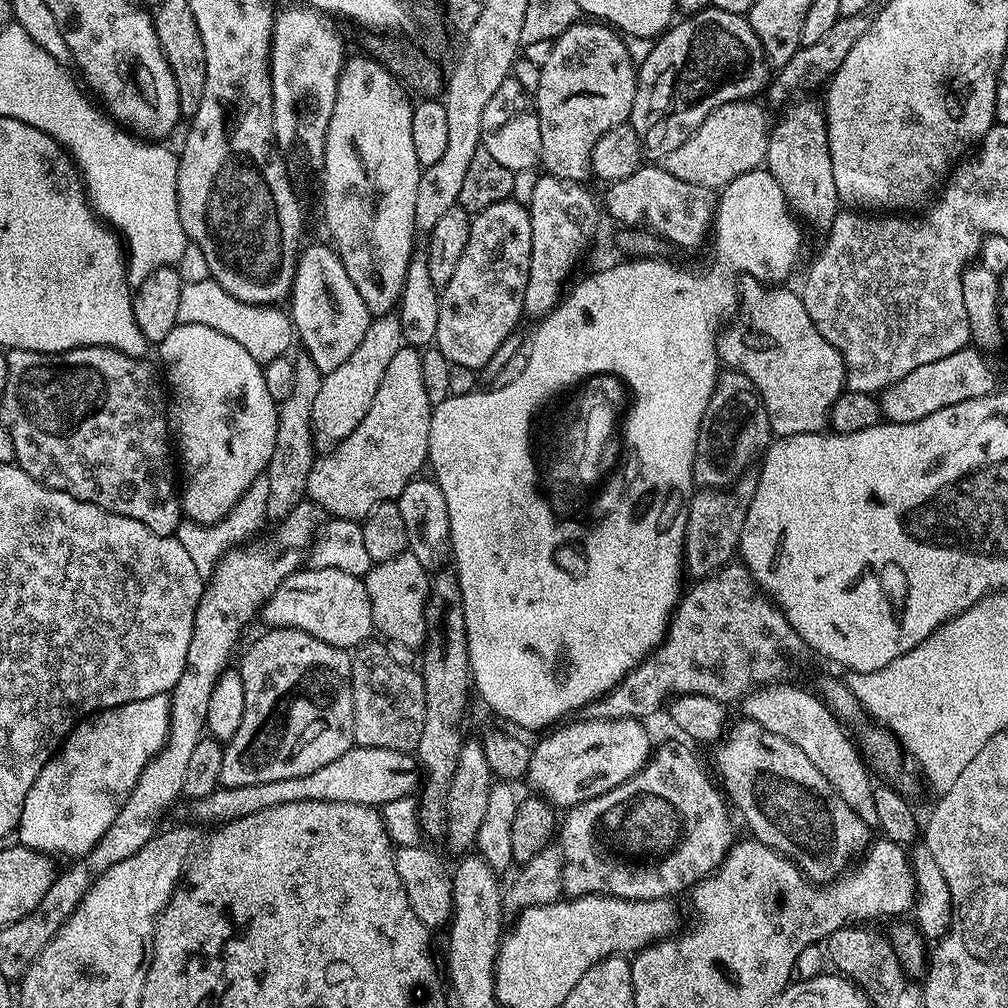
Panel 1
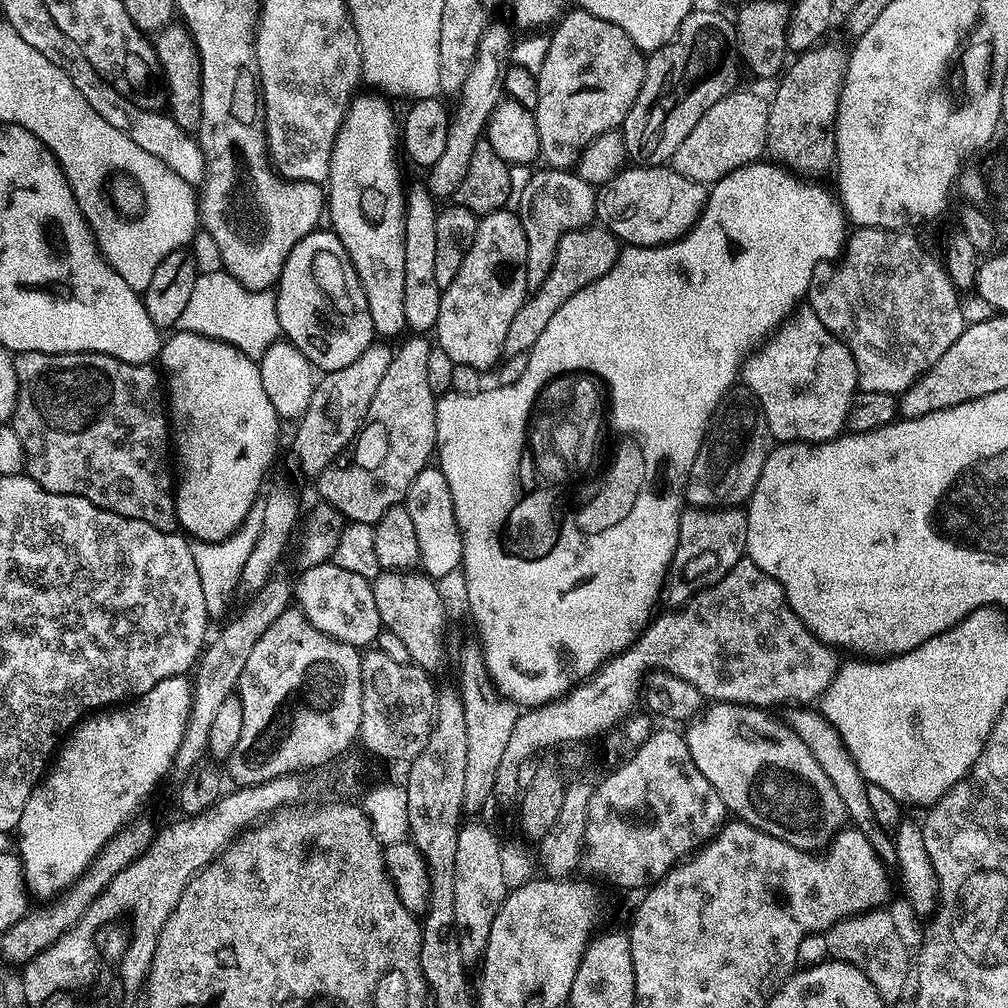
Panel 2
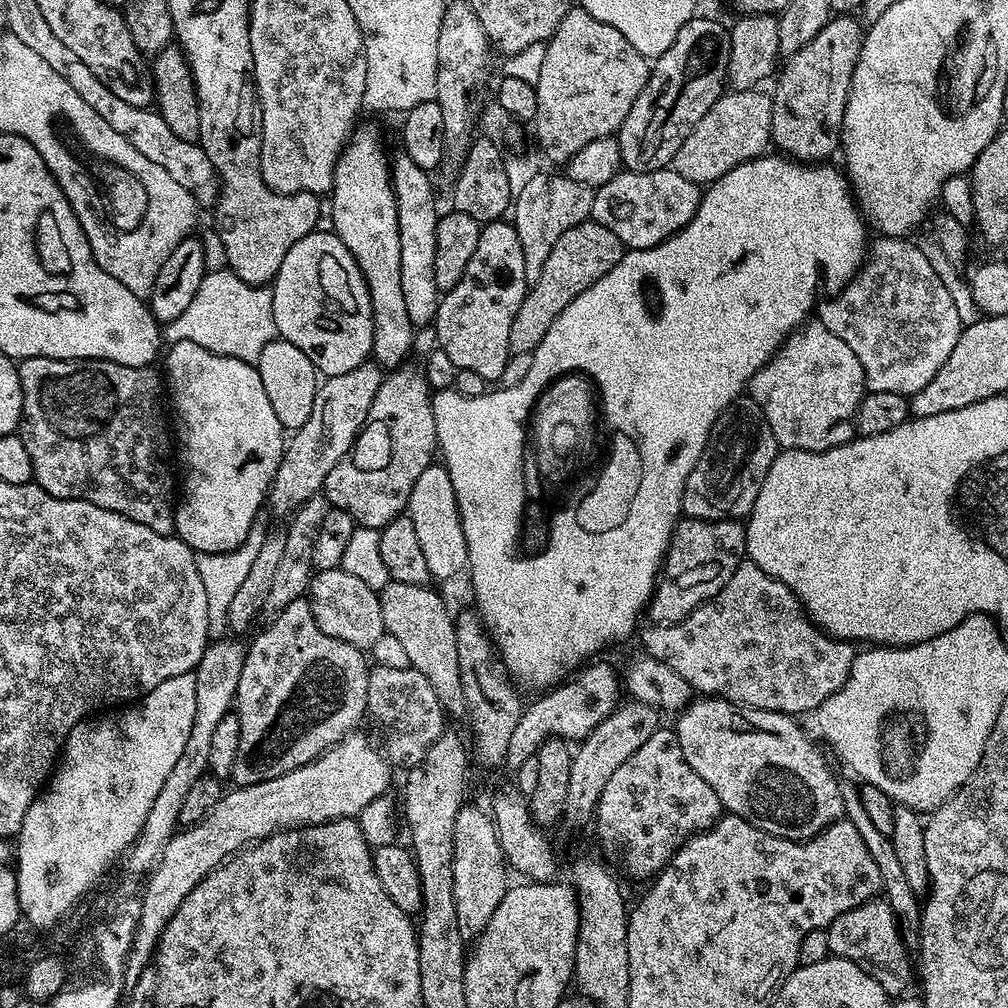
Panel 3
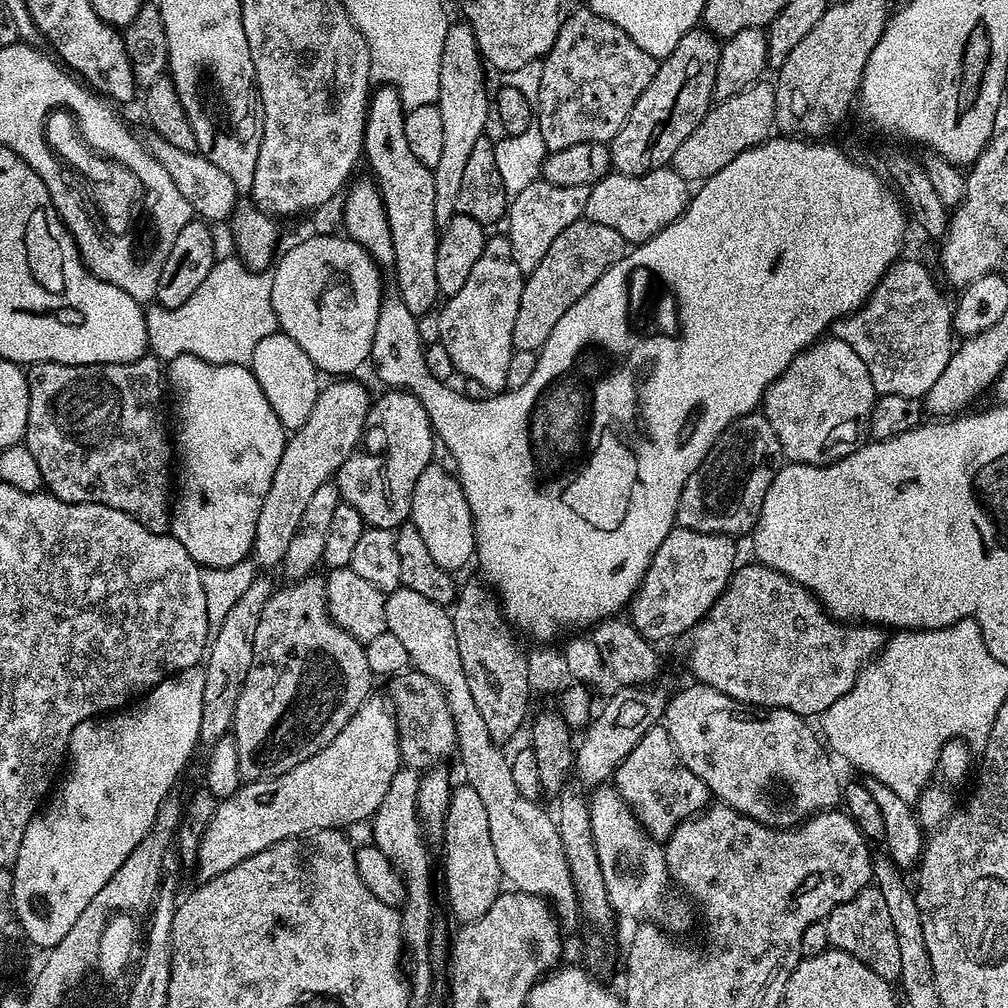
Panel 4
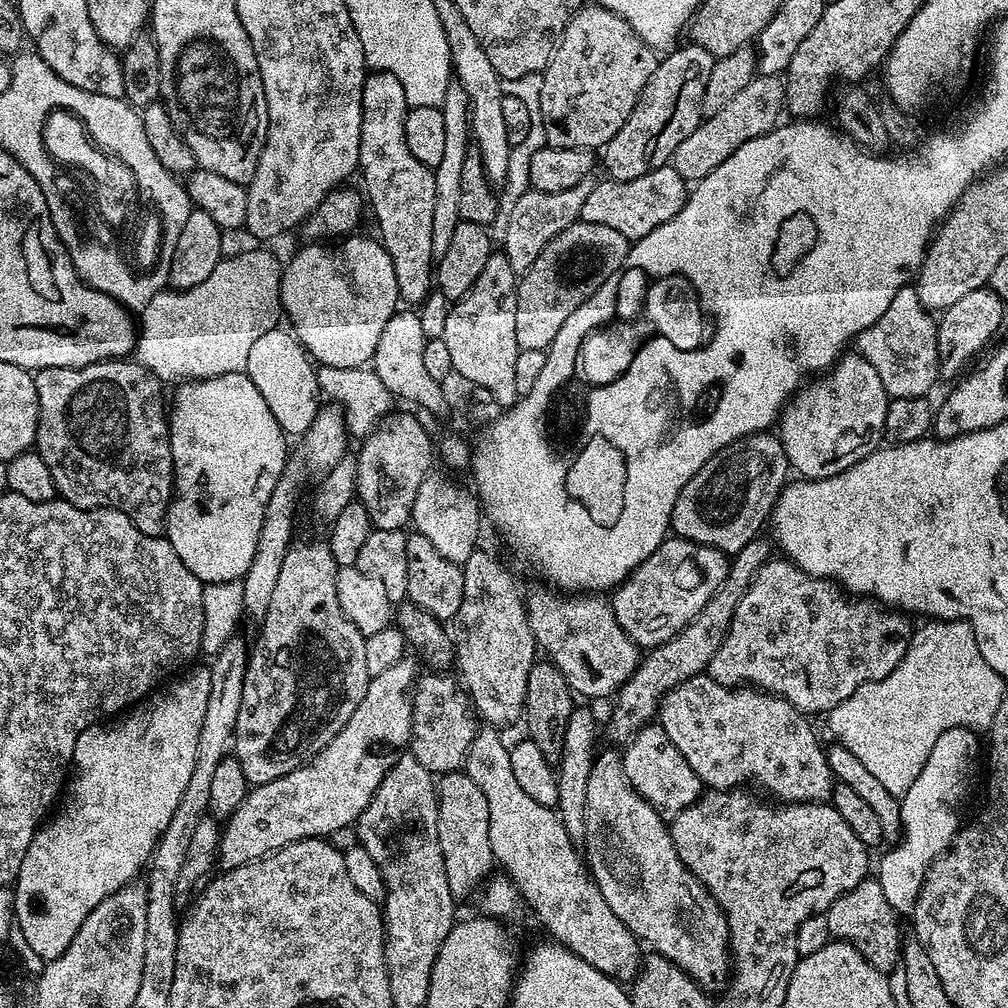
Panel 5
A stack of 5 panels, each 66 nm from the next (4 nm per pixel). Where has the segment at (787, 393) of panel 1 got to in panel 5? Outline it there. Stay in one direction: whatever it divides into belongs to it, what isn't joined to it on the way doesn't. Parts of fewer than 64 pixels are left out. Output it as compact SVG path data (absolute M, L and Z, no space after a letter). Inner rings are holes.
M855 350L845 351L831 368L813 380L813 384L805 383L795 392L778 421L788 467L805 480L842 474L842 470L881 447L890 399L882 378L878 378L878 370Z

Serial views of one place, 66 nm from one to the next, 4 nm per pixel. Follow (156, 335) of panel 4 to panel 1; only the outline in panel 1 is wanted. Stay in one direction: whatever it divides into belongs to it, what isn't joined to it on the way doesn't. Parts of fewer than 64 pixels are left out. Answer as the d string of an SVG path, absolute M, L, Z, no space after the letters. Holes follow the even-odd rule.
M211 278L202 282L185 283L182 299L178 302L178 324L201 324L213 326L226 338L234 338L238 346L250 354L261 366L268 365L272 360L289 355L288 347L294 343L292 318L283 307L271 304L247 304L241 300L220 298L216 304L216 320L212 318L212 296L224 296L222 286Z

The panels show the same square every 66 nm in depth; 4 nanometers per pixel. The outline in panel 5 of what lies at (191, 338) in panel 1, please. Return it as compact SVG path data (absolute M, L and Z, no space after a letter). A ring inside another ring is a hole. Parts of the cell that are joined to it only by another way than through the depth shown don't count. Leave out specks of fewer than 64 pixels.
M245 371L189 380L177 388L180 389L176 397L170 400L168 418L174 487L168 504L166 539L174 546L174 554L182 558L186 570L197 576L201 584L243 581L246 570L254 562L266 506L270 494L274 494L274 486L278 486L278 478L284 473L290 444L288 448L286 433Z

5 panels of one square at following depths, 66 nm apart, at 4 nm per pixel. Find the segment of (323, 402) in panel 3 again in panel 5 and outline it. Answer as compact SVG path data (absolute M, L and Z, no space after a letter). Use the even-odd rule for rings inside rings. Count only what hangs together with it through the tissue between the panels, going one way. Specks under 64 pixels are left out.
M324 406L316 413L313 424L299 437L300 445L295 445L289 455L284 473L278 478L278 486L274 486L274 494L270 494L270 502L266 506L266 514L262 522L262 531L258 533L258 550L254 554L254 562L250 570L246 570L243 578L242 602L244 616L253 622L263 620L270 610L270 594L274 594L274 586L278 582L278 574L282 571L282 561L286 559L286 550L292 544L296 528L296 503L300 500L300 483L303 480L315 481L317 477L329 472L349 451L348 427L344 425L344 414L339 407Z

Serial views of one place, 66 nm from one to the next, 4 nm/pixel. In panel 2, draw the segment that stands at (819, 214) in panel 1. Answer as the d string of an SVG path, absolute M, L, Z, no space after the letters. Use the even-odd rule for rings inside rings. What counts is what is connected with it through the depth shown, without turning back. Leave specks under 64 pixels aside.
M817 46L809 52L799 53L787 65L786 71L779 77L780 85L777 86L776 93L770 96L768 106L767 155L800 178L818 178L814 176L824 176L836 167L836 115L840 88L844 85L846 56L836 48L824 47Z

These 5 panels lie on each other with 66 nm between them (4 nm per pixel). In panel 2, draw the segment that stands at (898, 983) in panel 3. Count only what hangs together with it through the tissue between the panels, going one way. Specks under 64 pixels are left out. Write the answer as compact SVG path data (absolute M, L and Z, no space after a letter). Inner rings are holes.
M887 910L860 912L857 916L847 916L827 932L826 950L829 957L841 960L866 974L874 982L874 990L883 998L885 1005L892 1006L904 996L904 987L910 984L910 948L897 935L897 928Z

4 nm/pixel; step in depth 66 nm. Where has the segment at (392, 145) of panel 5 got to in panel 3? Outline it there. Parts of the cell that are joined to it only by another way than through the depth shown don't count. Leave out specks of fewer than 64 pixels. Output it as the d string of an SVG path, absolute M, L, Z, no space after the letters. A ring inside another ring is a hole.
M403 154L397 155L390 164L392 174L392 189L396 195L396 209L398 210L398 246L402 249L402 295L406 302L406 311L413 329L427 328L436 319L436 311L440 305L441 293L438 282L434 282L434 250L438 246L436 227L440 221L436 212L436 196L432 193L432 179L429 173L422 170L422 166L414 166L410 158Z

